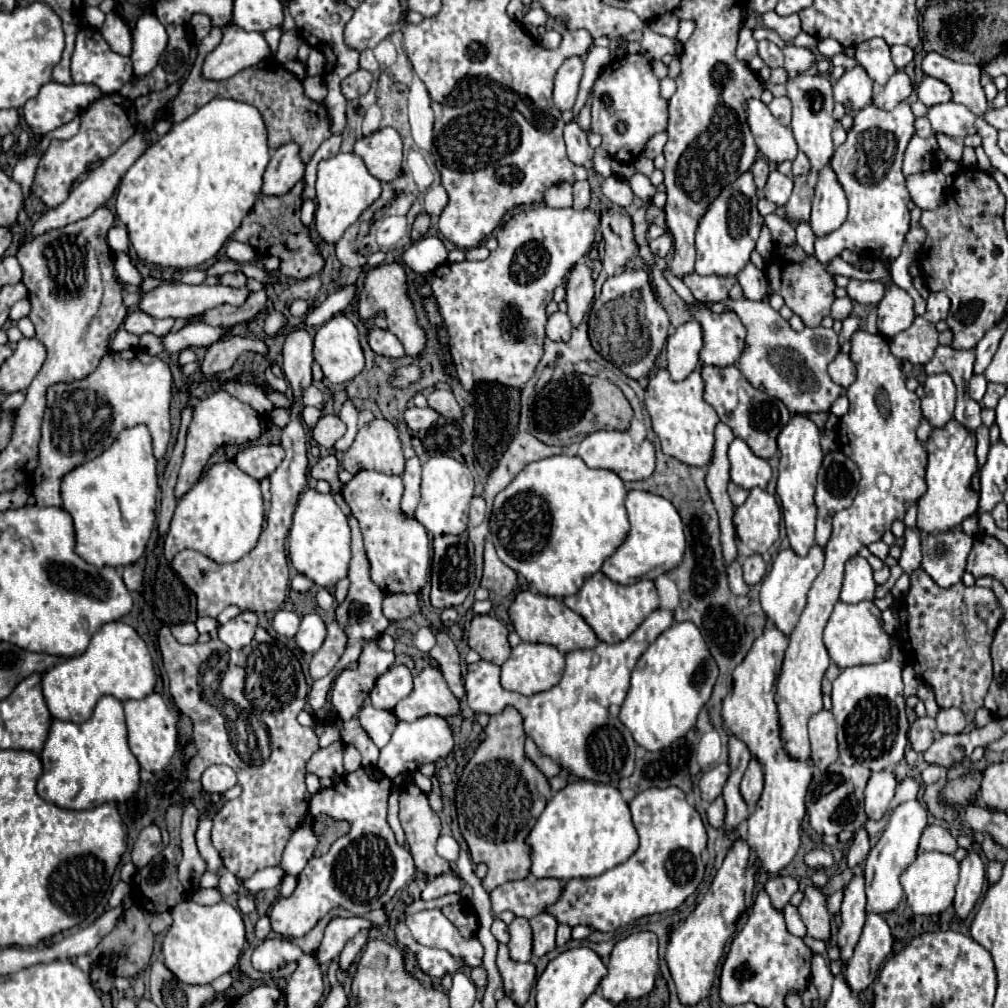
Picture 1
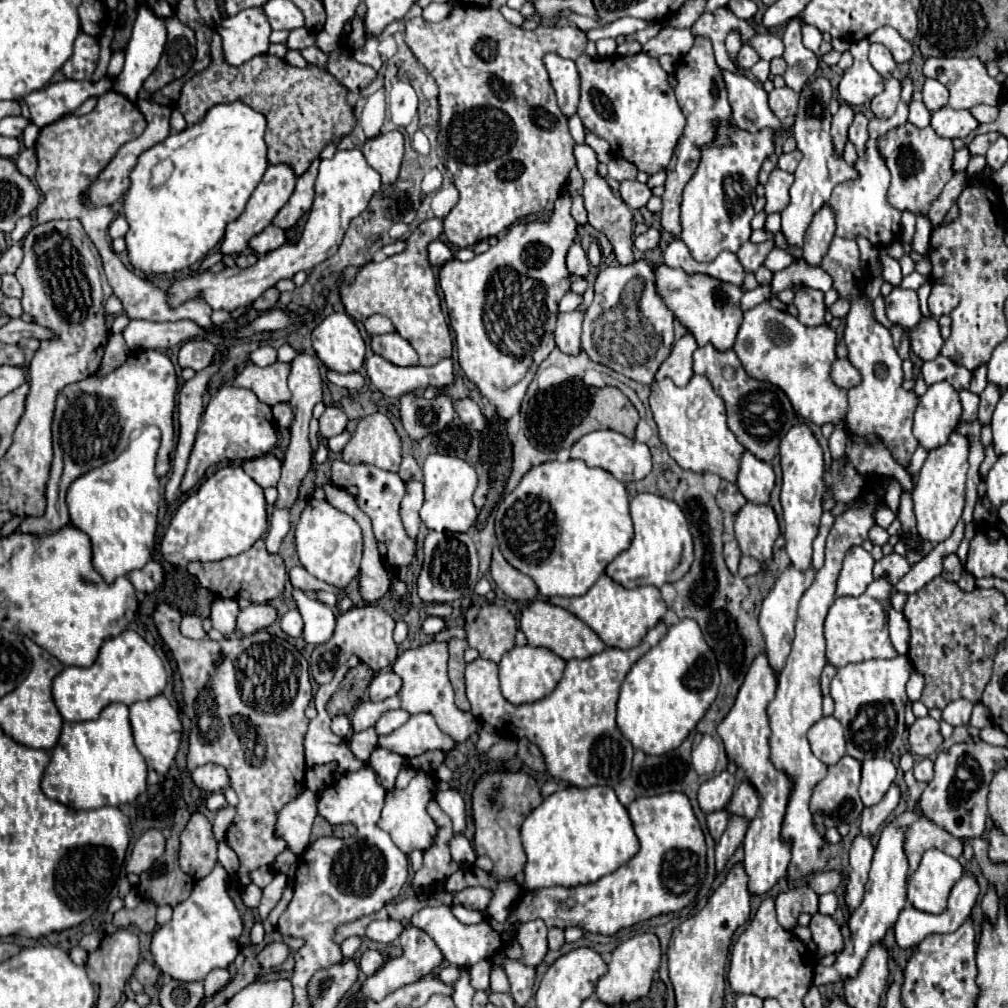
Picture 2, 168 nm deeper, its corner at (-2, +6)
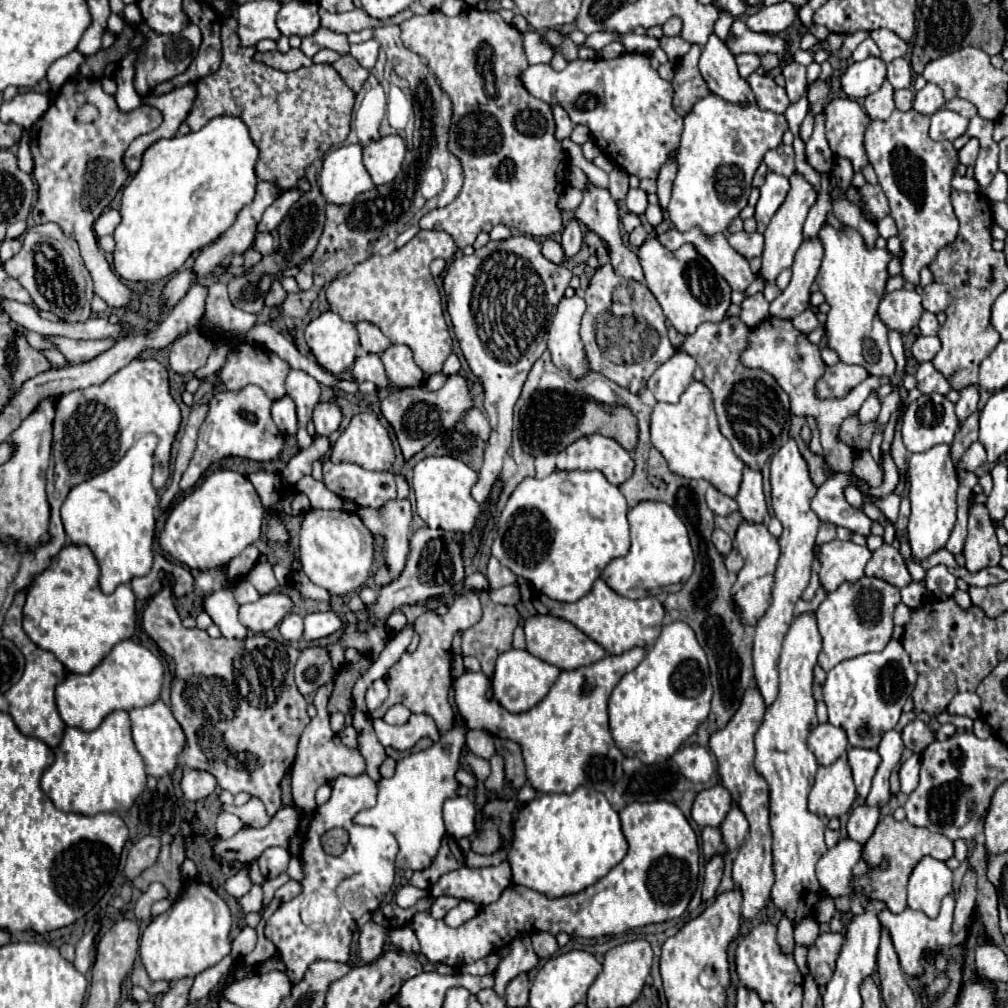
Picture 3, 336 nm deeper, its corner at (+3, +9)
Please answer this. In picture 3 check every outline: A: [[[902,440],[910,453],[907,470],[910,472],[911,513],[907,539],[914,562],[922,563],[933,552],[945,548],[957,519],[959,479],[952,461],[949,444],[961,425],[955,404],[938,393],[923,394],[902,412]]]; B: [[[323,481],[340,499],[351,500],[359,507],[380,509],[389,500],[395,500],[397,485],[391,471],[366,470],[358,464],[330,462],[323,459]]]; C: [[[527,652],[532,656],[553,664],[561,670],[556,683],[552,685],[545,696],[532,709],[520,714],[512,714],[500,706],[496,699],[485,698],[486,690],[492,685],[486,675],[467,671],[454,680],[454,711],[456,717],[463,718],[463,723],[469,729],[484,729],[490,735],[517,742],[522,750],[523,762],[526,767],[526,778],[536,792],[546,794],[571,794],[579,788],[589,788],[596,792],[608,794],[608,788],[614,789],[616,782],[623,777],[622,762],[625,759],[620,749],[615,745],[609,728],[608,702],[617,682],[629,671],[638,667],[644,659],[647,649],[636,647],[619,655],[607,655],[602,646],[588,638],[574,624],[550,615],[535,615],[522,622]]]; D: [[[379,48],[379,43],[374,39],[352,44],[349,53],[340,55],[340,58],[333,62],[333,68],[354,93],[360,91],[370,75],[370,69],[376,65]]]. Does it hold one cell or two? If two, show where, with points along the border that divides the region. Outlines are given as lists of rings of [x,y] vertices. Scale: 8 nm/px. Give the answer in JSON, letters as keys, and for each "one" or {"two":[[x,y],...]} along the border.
{"A":{"two":[[948,445],[940,443],[926,451],[912,452],[910,454]]},"B":"one","C":{"two":[[607,655],[589,665],[561,671]]},"D":{"two":[[349,52],[359,63],[369,71]]}}

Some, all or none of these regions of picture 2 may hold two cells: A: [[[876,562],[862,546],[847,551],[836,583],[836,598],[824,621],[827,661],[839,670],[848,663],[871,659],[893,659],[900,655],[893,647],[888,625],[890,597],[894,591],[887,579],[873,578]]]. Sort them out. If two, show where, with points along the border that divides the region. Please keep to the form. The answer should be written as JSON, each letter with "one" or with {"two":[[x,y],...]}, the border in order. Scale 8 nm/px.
{"A":{"two":[[874,580],[857,596],[836,596]]}}

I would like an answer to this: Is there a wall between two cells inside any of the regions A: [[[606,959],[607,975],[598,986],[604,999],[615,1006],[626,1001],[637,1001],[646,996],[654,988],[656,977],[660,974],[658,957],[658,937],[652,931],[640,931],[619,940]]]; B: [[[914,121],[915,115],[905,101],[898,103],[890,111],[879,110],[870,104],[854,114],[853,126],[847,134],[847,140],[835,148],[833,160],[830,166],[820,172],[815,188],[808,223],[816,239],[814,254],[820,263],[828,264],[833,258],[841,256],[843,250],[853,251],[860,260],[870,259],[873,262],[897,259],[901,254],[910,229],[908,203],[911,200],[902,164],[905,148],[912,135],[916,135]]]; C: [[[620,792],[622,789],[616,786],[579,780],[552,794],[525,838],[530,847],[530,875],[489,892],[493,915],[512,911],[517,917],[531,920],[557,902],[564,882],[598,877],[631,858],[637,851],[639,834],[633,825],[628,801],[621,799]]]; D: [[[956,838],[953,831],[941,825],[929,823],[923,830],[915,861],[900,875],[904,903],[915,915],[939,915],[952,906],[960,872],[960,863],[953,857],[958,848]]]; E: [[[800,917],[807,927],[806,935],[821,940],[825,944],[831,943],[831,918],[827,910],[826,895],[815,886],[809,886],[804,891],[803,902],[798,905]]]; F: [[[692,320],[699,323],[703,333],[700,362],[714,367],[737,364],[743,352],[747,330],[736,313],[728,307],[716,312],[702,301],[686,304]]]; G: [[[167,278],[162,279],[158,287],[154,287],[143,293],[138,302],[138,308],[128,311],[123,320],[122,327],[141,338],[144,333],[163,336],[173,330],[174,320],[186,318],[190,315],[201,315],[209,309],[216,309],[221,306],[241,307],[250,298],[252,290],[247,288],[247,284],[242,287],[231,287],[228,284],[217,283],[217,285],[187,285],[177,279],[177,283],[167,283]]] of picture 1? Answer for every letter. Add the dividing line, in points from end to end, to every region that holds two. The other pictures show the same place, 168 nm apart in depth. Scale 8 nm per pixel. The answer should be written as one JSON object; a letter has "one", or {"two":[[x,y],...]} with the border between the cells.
{"A":"one","B":{"two":[[830,166],[846,198],[847,213],[837,229],[816,240]]},"C":{"two":[[530,874],[537,878],[552,877],[564,881]]},"D":{"two":[[918,852],[921,850],[936,850],[952,856]]},"E":"one","F":"one","G":{"two":[[138,308],[157,318],[171,317],[174,319]]}}

